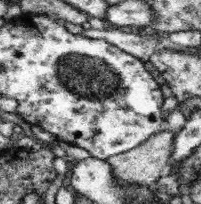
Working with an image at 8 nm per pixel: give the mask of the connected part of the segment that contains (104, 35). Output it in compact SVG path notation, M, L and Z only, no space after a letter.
M110 27L108 29L94 29L83 30L82 36L88 38L100 38L104 39L110 44L114 44L120 50L124 50L126 54L136 56L136 58L147 62L156 52L156 50L164 50L164 46L154 38L147 38L133 33L126 33L119 28Z

